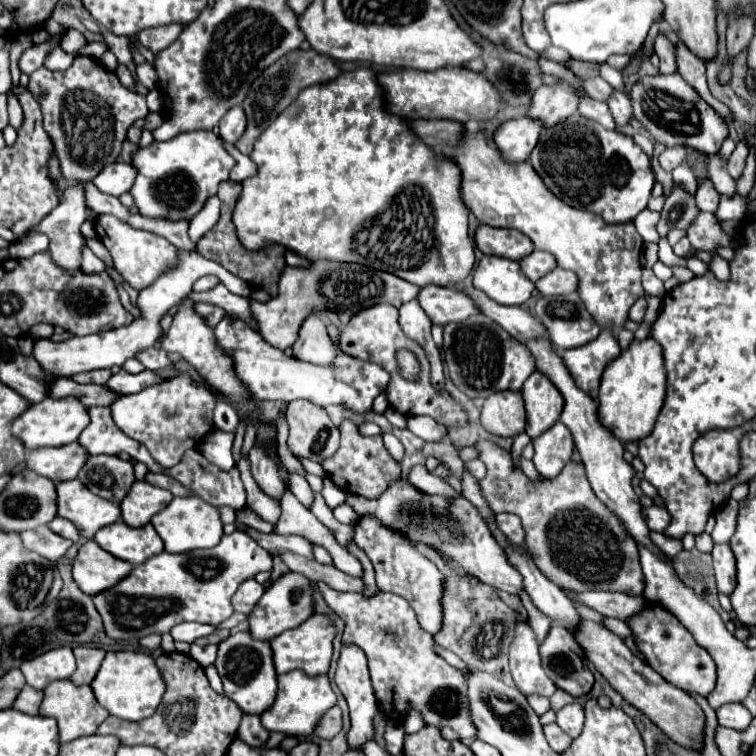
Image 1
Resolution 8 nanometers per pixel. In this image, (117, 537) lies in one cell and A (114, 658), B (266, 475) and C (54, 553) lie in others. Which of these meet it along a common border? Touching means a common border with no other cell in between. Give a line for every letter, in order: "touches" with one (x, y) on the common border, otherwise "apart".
A: apart
B: apart
C: apart

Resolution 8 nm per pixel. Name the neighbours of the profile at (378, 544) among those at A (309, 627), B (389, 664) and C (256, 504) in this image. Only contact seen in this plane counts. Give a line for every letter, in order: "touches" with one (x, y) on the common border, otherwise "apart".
A: apart
B: touches (410, 607)
C: apart

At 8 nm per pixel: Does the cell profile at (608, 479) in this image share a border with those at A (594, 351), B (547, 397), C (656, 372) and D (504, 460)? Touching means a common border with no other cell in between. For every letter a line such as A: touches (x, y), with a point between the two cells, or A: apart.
A: touches (573, 379)
B: touches (556, 389)
C: touches (606, 427)
D: touches (607, 507)

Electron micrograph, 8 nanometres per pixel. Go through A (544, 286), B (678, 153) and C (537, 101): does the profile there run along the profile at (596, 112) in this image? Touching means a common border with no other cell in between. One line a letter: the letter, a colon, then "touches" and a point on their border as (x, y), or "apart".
A: apart
B: apart
C: touches (577, 103)

